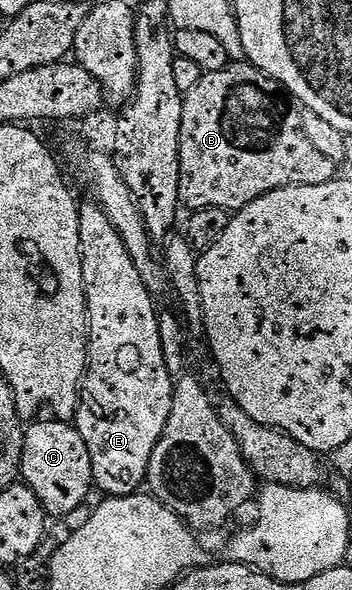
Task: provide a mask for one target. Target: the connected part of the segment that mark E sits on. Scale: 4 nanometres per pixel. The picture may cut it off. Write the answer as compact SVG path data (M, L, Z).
M82 202L79 210L79 249L83 265L83 285L89 314L89 366L81 381L75 426L91 453L93 481L96 490L109 497L136 495L149 478L151 453L163 437L163 429L171 417L174 376L163 361L163 345L159 337L159 311L153 308L154 296L147 289L117 226L96 202Z

